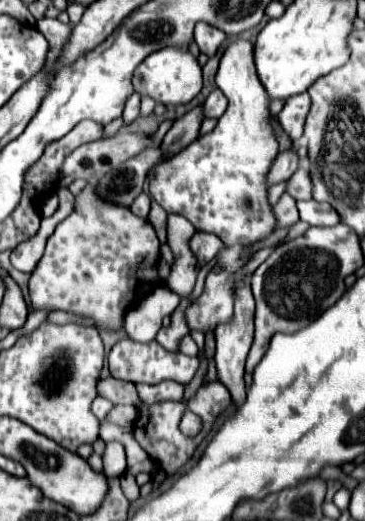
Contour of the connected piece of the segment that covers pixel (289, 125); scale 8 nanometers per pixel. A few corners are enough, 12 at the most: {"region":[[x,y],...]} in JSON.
{"region":[[295,94],[279,112],[279,124],[299,140],[309,112],[309,94]]}

